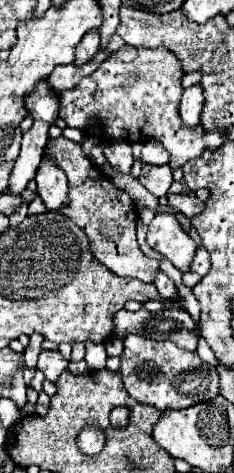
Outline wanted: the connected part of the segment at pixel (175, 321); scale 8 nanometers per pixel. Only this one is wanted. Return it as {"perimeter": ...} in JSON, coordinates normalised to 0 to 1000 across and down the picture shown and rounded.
{"perimeter":[[[615,649],[590,653],[581,662],[556,662],[538,653],[513,653],[496,666],[487,666],[487,708],[530,717],[538,708],[607,708],[607,712],[641,712],[650,721],[744,721],[752,729],[769,729],[778,738],[795,742],[838,742],[838,691],[829,691],[829,679],[821,670],[803,666],[795,653],[692,653],[675,662],[641,662],[624,658]]]}

